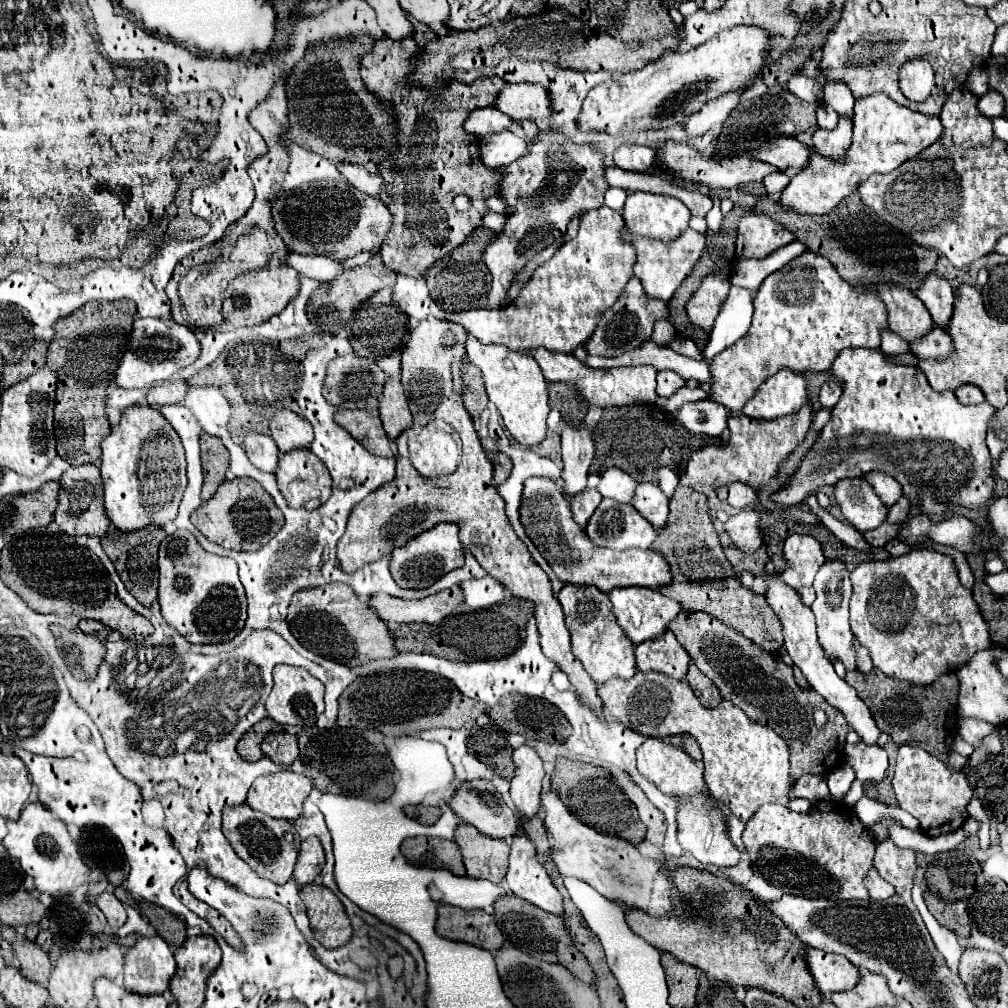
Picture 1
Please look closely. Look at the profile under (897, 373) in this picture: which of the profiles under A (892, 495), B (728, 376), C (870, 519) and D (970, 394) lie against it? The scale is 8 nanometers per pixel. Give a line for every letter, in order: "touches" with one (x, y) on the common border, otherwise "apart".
A: touches (889, 475)
B: touches (852, 346)
C: touches (847, 477)
D: touches (964, 403)

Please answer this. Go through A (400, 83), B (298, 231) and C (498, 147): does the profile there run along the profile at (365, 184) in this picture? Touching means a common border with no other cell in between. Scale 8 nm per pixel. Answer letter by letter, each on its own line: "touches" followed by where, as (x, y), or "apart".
A: touches (382, 181)
B: touches (359, 189)
C: apart

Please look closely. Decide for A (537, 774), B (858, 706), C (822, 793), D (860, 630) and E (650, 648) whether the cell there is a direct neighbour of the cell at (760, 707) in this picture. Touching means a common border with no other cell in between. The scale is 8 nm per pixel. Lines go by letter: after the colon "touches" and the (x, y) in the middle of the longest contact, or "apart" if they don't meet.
A: apart
B: touches (833, 707)
C: touches (810, 774)
D: apart
E: touches (680, 643)

